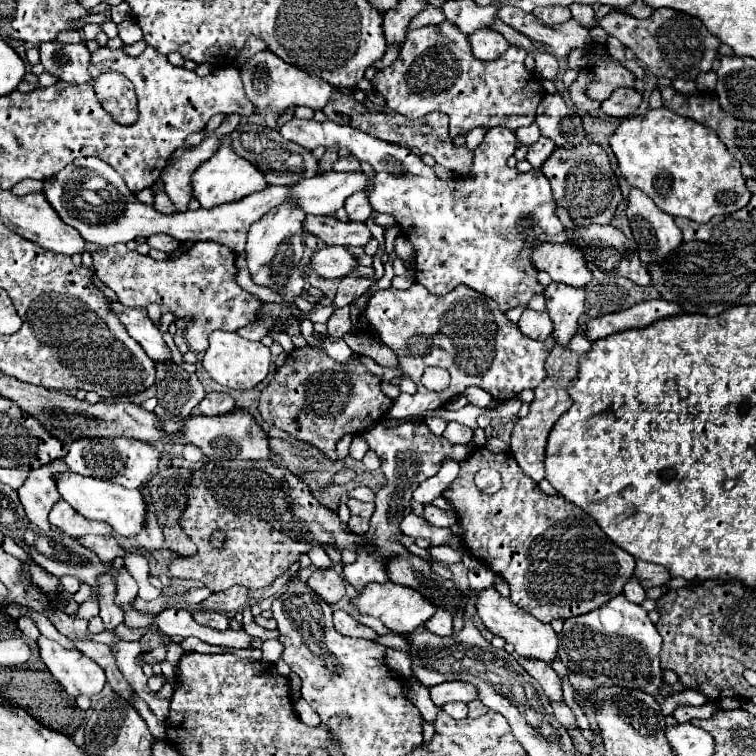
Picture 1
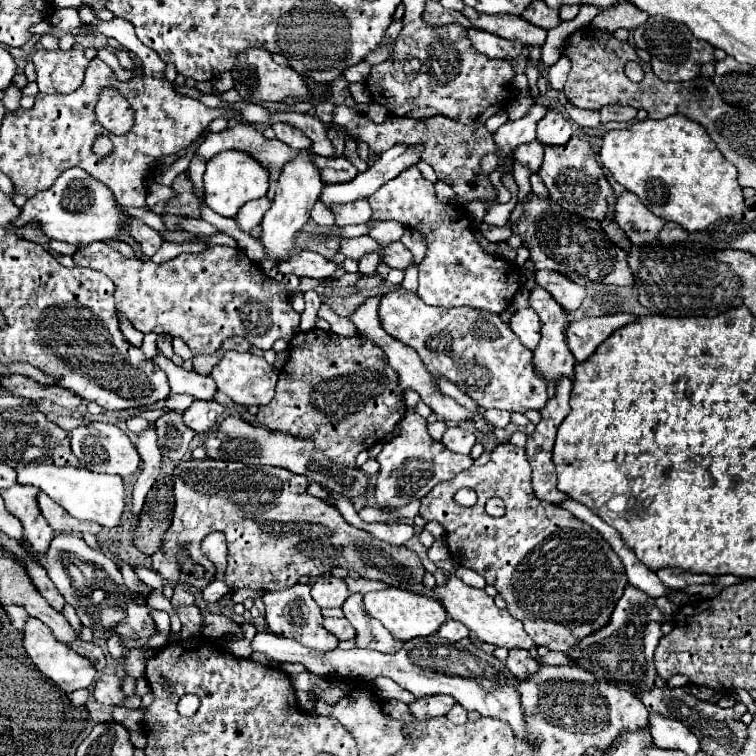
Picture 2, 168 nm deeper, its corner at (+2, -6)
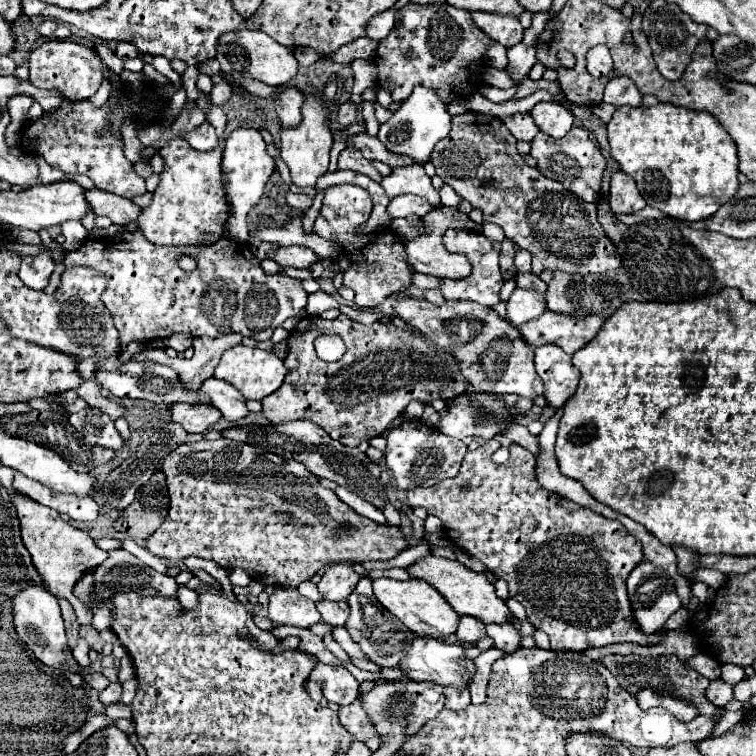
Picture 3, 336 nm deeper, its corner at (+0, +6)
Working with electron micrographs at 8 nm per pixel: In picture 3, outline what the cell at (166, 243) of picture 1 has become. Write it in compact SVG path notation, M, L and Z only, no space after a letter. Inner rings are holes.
M87 190L87 202L91 204L95 216L109 216L117 226L129 226L131 222L139 220L141 208L135 202L119 198L111 192Z

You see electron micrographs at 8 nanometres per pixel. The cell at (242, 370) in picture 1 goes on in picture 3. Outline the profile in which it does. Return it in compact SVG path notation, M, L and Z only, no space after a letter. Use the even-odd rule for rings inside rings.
M237 344L225 350L221 356L221 362L215 368L215 378L221 378L231 386L235 386L247 400L263 400L265 396L273 394L281 386L285 374L287 370L283 366L283 360L277 358L273 352L267 352L261 348L247 348L243 344Z

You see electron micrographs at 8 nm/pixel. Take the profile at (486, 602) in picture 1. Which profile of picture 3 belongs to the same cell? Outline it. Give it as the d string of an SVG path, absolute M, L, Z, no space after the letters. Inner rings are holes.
M429 554L427 558L409 566L409 572L411 572L411 576L421 578L421 580L429 582L433 588L437 588L437 592L453 606L455 612L475 616L483 624L513 624L513 616L511 616L507 604L495 594L495 586L483 574L469 570L461 562L451 562L451 560Z

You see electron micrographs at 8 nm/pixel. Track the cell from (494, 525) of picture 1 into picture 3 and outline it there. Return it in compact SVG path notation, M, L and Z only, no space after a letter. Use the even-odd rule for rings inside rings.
M497 440L483 442L477 450L465 454L461 472L455 478L443 480L435 486L409 490L407 504L413 508L421 506L429 514L435 514L443 522L443 528L455 546L481 560L497 578L503 578L509 584L511 598L525 606L529 622L549 636L553 650L581 652L591 646L617 642L657 644L661 638L659 632L645 636L639 628L635 628L627 598L625 580L643 560L639 540L635 540L621 522L607 520L589 508L543 490L535 480L535 456L531 456L527 448L511 444L509 460L505 464L495 464L491 456L499 448L501 442ZM463 484L469 484L467 492L459 490Z

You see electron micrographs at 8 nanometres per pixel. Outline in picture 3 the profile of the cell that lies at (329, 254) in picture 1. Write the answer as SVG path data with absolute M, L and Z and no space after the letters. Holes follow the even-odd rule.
M287 246L277 248L269 254L271 260L275 260L279 266L295 266L295 268L311 268L311 264L319 262L319 256L305 246Z

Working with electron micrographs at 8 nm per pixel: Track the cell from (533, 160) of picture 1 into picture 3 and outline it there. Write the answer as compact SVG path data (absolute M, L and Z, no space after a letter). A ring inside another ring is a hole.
M515 114L515 116L505 118L503 122L509 128L509 132L517 140L523 140L523 142L531 142L537 136L537 132L539 132L537 124L533 122L533 118L529 114Z

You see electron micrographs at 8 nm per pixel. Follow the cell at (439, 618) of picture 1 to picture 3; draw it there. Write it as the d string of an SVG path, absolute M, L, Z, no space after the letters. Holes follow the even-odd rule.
M461 616L455 636L461 642L473 644L473 642L477 642L477 640L481 640L485 636L485 624L481 620L475 620L473 616Z

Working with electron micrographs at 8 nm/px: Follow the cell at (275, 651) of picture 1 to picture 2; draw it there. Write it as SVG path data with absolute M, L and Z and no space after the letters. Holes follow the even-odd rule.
M259 632L253 638L253 650L263 652L271 656L277 662L299 662L309 672L321 674L321 676L339 676L339 678L351 678L351 680L373 680L377 676L387 676L395 680L401 688L409 690L413 696L435 696L435 694L447 694L453 696L457 704L461 704L465 710L477 710L481 716L491 716L505 720L519 736L525 734L525 720L521 712L521 702L517 696L517 678L505 668L501 660L497 660L491 654L485 654L477 644L473 644L469 638L449 644L441 640L439 636L425 636L425 638L413 638L403 644L403 648L397 654L381 654L375 650L341 650L333 648L333 652L319 652L307 646L301 646L299 642L283 636L273 636L269 632Z

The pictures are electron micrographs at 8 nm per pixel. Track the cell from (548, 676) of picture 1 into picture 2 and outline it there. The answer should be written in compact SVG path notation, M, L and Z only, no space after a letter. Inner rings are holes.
M521 648L509 650L509 656L505 660L505 666L511 670L511 674L515 678L529 676L529 672L535 672L539 668L539 664L531 656L525 656L525 654L529 654L529 652L527 650L521 650Z

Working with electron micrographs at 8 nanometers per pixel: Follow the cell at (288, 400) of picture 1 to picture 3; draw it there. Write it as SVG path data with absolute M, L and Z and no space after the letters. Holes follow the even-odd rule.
M345 314L335 320L323 320L319 316L301 318L289 336L285 368L287 376L281 388L261 402L263 416L271 424L311 420L331 438L353 448L363 440L385 434L391 422L403 414L411 400L421 400L425 404L437 398L449 400L469 388L465 376L455 364L455 358L429 340L415 336L409 328L401 330L379 322L363 326ZM321 334L341 336L347 346L341 360L325 362L317 356L313 342Z

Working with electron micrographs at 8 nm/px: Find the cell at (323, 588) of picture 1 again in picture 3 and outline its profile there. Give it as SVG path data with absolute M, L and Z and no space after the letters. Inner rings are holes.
M333 564L323 572L317 588L325 600L347 600L359 578L351 564Z

